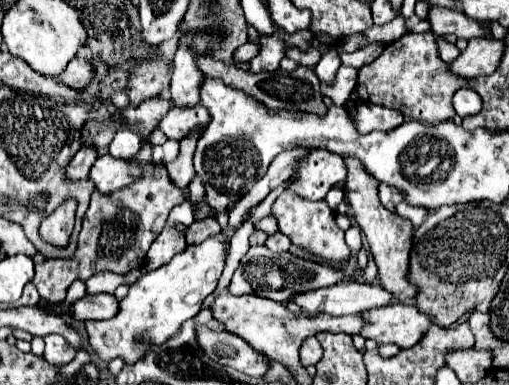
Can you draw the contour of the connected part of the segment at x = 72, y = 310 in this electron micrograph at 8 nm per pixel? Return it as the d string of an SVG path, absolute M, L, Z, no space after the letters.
M94 294L94 296L84 296L76 300L72 306L66 306L64 302L60 304L50 304L50 306L40 306L42 310L48 310L56 316L70 314L76 322L86 322L86 320L106 320L114 318L118 314L118 300L112 294Z

